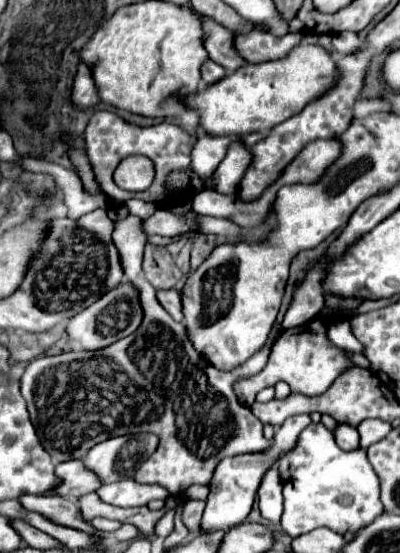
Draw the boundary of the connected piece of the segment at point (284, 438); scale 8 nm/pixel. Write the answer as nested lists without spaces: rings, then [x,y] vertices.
[[[300,414],[300,416],[290,416],[274,434],[270,448],[262,450],[262,452],[254,452],[254,454],[238,454],[232,458],[224,458],[216,470],[214,476],[210,480],[210,494],[206,500],[206,510],[202,516],[202,532],[210,532],[210,530],[226,530],[228,526],[236,526],[240,522],[246,520],[246,516],[250,514],[256,490],[264,478],[264,474],[276,466],[276,462],[288,454],[290,450],[296,448],[298,444],[298,436],[300,432],[310,424],[310,416],[308,414]]]

